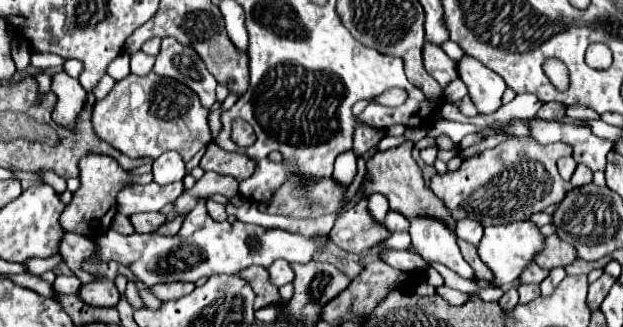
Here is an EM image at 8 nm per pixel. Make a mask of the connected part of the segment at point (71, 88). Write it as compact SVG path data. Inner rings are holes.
M59 72L53 76L51 92L57 96L55 108L53 108L53 122L65 128L75 130L75 120L79 118L79 112L85 106L87 92L79 84L77 78L67 76L67 72Z

